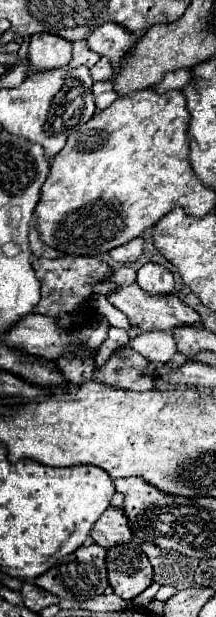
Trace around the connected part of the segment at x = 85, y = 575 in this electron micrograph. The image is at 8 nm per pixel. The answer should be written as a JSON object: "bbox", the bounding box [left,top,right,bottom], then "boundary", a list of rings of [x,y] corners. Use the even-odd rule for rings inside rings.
{"bbox":[34,544,108,600],"boundary":[[[92,544],[92,546],[80,546],[66,558],[62,558],[56,566],[52,566],[48,572],[38,576],[34,582],[36,586],[60,596],[60,598],[70,598],[70,600],[88,600],[100,596],[106,586],[108,586],[108,576],[106,576],[106,548]]]}

